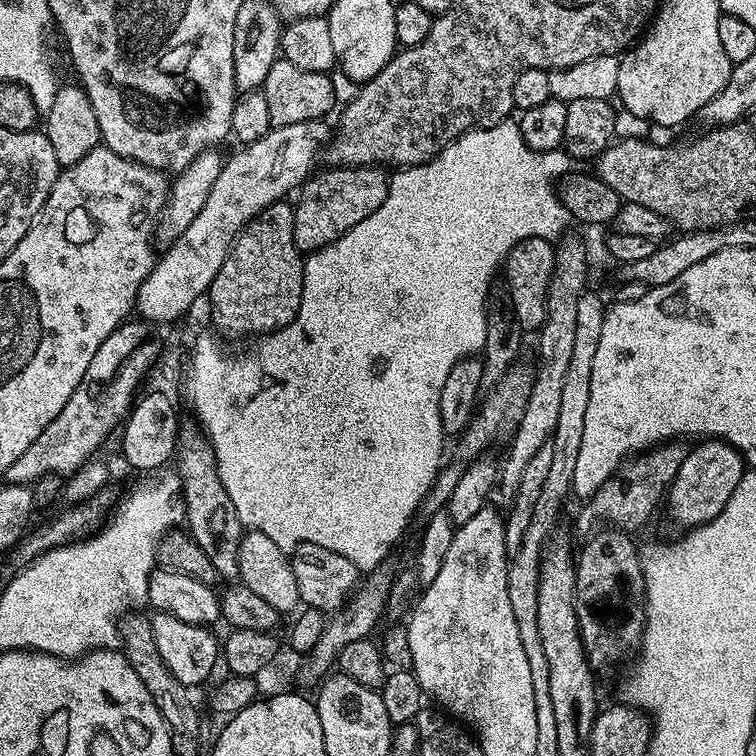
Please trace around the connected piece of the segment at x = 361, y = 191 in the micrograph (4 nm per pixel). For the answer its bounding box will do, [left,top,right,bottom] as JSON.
[294,166,390,254]

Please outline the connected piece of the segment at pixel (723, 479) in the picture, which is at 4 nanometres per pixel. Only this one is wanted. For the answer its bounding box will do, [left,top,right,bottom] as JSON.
[666,438,746,530]

